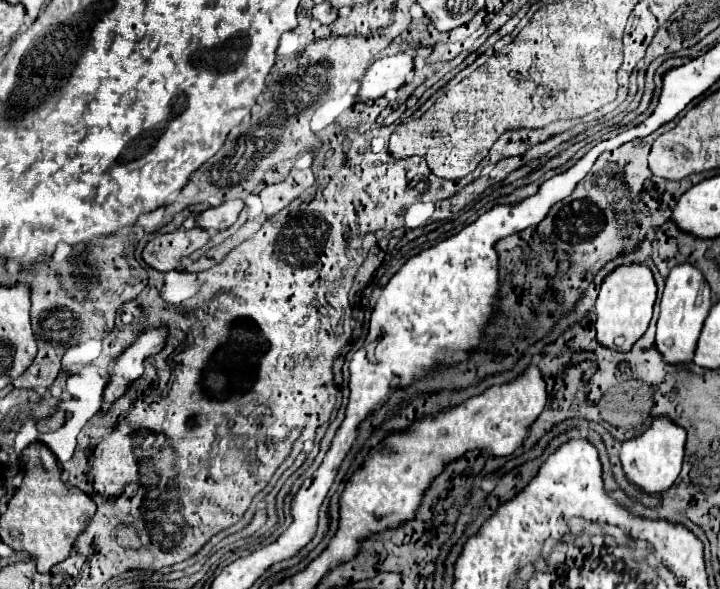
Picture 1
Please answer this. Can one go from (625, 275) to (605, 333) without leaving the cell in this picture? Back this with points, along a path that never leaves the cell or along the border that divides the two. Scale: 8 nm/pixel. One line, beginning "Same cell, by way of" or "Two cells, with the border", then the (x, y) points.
Same cell, by way of (624, 305)

